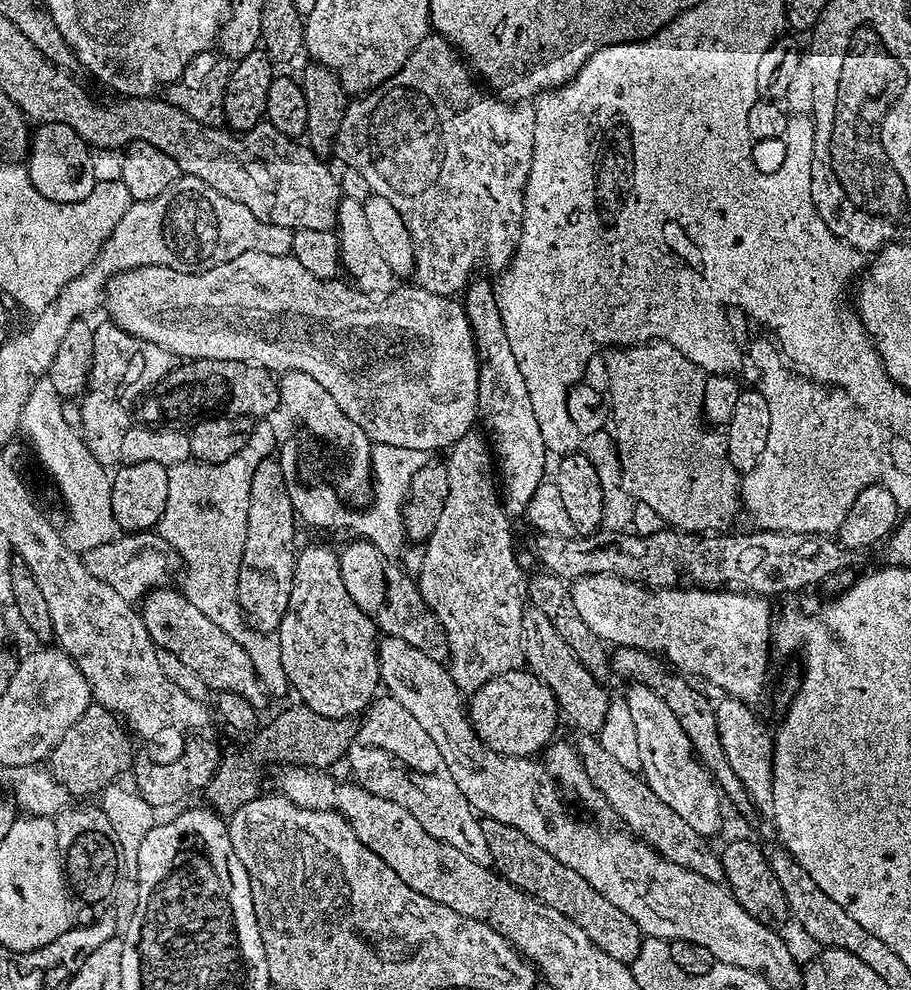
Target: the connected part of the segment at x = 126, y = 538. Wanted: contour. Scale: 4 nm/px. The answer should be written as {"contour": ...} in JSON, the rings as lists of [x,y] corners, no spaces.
{"contour":[[[152,530],[120,534],[114,541],[85,551],[82,559],[85,568],[98,578],[98,582],[106,582],[106,586],[113,588],[114,594],[122,594],[122,598],[129,602],[143,601],[156,588],[169,587],[176,576],[176,564],[178,568],[178,557],[172,545]]]}

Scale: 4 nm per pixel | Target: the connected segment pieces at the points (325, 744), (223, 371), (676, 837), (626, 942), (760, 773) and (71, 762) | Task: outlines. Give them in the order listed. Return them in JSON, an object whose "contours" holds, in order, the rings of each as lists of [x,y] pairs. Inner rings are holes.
{"contours":[[[[299,702],[293,703],[293,708],[288,708],[285,712],[280,712],[272,721],[265,723],[251,737],[252,745],[248,748],[248,753],[241,758],[240,761],[232,760],[221,763],[216,773],[213,774],[211,782],[206,789],[207,807],[221,817],[230,818],[235,812],[246,802],[257,800],[262,794],[260,788],[260,779],[264,776],[264,767],[273,760],[279,766],[291,766],[293,768],[309,768],[311,770],[332,770],[336,763],[343,761],[350,750],[350,742],[354,742],[354,734],[356,733],[358,724],[351,716],[335,720],[334,718],[326,718],[322,714],[314,714],[314,710],[310,710],[306,705]]],[[[190,360],[173,367],[162,383],[157,384],[147,396],[139,401],[141,425],[149,428],[188,430],[200,420],[215,416],[251,416],[268,418],[275,408],[281,407],[280,386],[277,377],[268,368],[257,364],[247,364],[241,360]]],[[[584,734],[579,738],[581,740],[575,741],[574,747],[580,753],[580,761],[584,764],[589,785],[600,791],[601,798],[612,807],[613,814],[625,824],[623,827],[628,829],[632,836],[639,838],[649,848],[660,853],[662,858],[666,858],[686,870],[694,870],[694,874],[702,874],[702,878],[710,878],[717,882],[725,879],[724,867],[719,855],[715,851],[712,853],[712,848],[708,845],[711,843],[702,834],[698,834],[698,830],[693,830],[683,818],[678,818],[678,814],[674,814],[674,810],[670,810],[670,806],[666,806],[666,802],[662,802],[662,798],[658,798],[658,794],[654,794],[654,790],[650,790],[650,786],[645,782],[643,775],[637,774],[635,771],[632,773],[628,769],[631,767],[625,761],[614,758],[609,751],[604,750],[595,735]]],[[[485,819],[483,821],[484,833],[486,834],[486,846],[490,846],[491,867],[504,879],[509,880],[515,888],[522,890],[527,896],[541,900],[546,906],[558,910],[574,926],[586,930],[586,938],[598,946],[610,958],[618,958],[618,962],[632,965],[638,958],[640,947],[644,945],[645,937],[640,928],[630,918],[630,914],[622,914],[614,902],[610,902],[582,874],[574,874],[570,866],[562,866],[554,854],[546,854],[542,846],[534,846],[522,830],[514,830],[514,826],[506,826],[506,822]]],[[[723,697],[717,701],[716,725],[718,726],[719,741],[722,742],[726,762],[738,774],[738,780],[751,798],[755,811],[771,813],[776,807],[776,740],[773,731],[756,716],[753,707],[732,697]]],[[[91,704],[82,718],[63,735],[48,759],[48,766],[71,797],[97,795],[119,781],[119,777],[129,770],[132,744],[131,735],[112,712]]]]}

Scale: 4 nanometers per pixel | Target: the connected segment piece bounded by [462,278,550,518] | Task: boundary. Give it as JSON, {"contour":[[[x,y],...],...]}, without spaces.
{"contour":[[[479,278],[473,279],[469,283],[468,287],[464,289],[462,293],[462,303],[466,310],[466,318],[470,322],[472,327],[472,333],[474,334],[474,342],[476,343],[476,356],[480,360],[480,370],[478,376],[478,416],[482,421],[484,420],[483,431],[486,433],[494,453],[495,463],[498,465],[498,476],[502,481],[502,499],[504,502],[504,511],[508,513],[509,517],[517,518],[516,516],[523,517],[527,513],[530,506],[530,500],[534,498],[534,492],[538,490],[538,486],[545,483],[546,476],[544,476],[544,467],[548,464],[550,459],[550,453],[548,448],[544,445],[544,439],[542,438],[542,430],[538,427],[538,418],[534,418],[534,406],[530,403],[530,390],[526,390],[526,378],[522,378],[522,370],[520,364],[514,358],[514,354],[510,350],[510,338],[506,338],[506,326],[502,326],[502,314],[500,313],[500,302],[497,293],[494,291],[494,284],[488,280],[479,280]]]}

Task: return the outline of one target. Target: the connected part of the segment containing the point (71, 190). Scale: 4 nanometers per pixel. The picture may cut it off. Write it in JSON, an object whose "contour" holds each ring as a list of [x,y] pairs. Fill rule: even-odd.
{"contour":[[[44,124],[35,129],[26,167],[28,176],[39,193],[59,204],[84,201],[93,193],[98,182],[94,174],[91,147],[72,127],[66,127],[65,124]]]}

